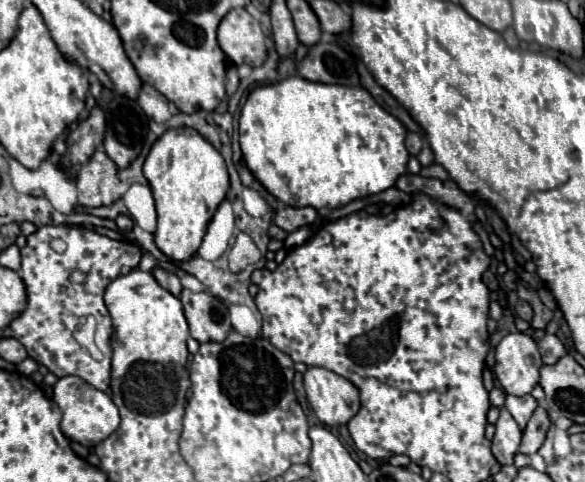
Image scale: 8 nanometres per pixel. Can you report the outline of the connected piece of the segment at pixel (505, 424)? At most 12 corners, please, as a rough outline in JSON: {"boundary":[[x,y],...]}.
{"boundary":[[503,406],[491,452],[501,466],[513,464],[521,428]]}

